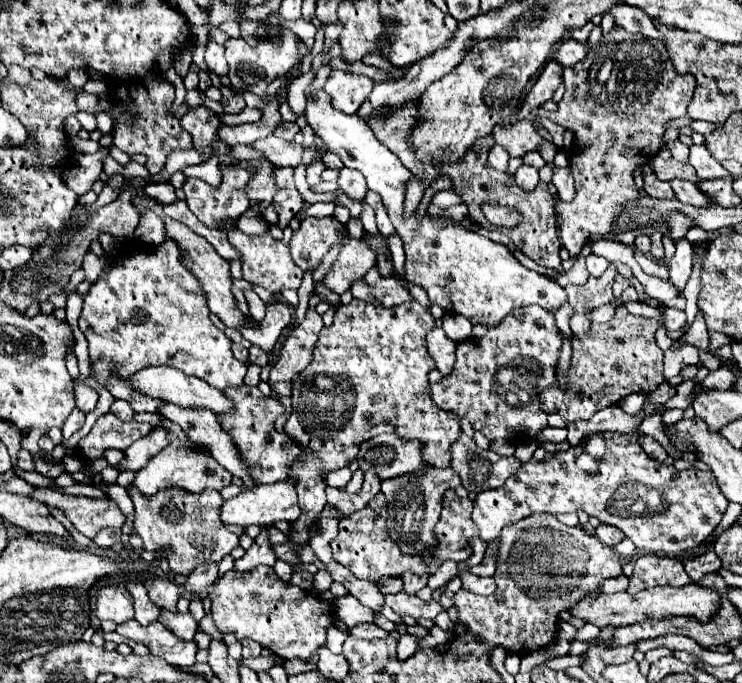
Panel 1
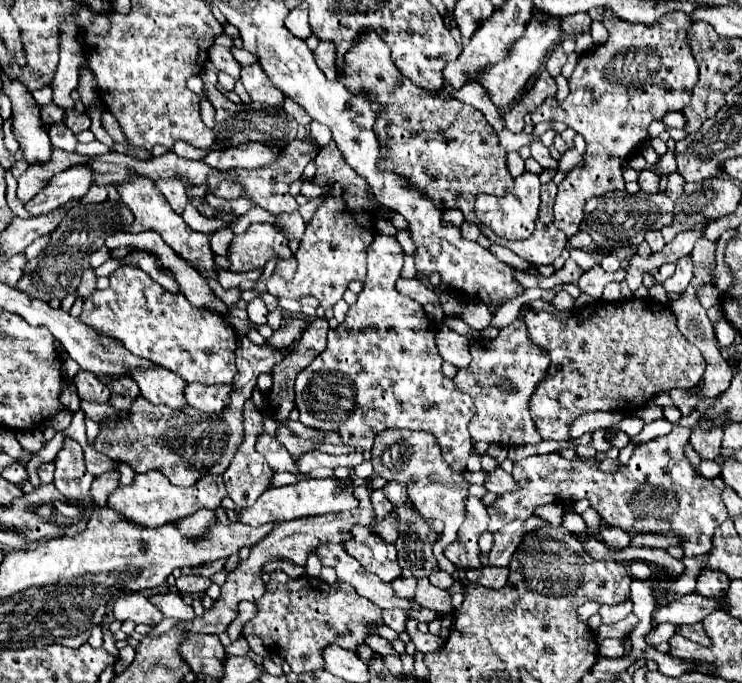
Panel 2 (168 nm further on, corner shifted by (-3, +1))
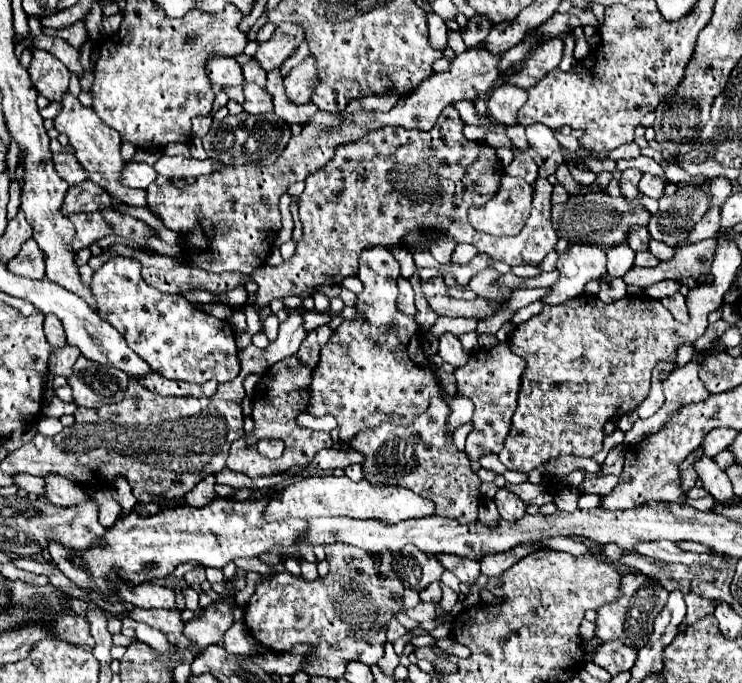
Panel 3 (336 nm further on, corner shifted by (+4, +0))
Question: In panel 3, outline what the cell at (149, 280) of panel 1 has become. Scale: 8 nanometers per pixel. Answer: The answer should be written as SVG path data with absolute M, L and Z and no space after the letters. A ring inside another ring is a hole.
M115 256L105 262L93 274L91 294L97 300L97 314L123 334L129 348L143 358L153 372L189 384L209 380L229 382L239 374L235 330L231 324L197 312L181 294L163 294L151 288L141 276L139 260Z

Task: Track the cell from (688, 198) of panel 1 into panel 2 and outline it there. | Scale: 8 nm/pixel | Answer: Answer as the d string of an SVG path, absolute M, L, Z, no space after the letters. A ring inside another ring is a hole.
M672 173L672 175L668 175L668 185L666 185L666 195L672 199L672 201L676 201L684 191L682 191L682 187L684 187L684 179L680 177L680 173Z

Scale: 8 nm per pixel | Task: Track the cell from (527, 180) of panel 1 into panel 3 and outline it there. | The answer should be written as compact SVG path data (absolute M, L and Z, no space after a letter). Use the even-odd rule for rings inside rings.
M505 174L499 192L483 206L469 208L469 222L477 232L491 236L517 236L529 218L533 186L523 178Z

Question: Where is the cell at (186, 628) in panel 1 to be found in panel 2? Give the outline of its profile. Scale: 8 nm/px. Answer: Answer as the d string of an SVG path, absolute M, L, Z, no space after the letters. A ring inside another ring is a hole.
M178 593L152 595L148 599L164 613L164 617L176 617L176 619L184 619L184 621L194 617L194 609L190 605L186 605Z

